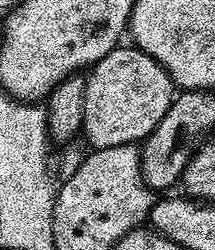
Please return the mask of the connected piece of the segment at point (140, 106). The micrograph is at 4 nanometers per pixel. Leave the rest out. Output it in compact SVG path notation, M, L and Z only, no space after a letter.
M118 45L100 61L93 64L85 79L83 97L83 135L89 138L89 147L140 144L163 121L163 113L173 103L175 84L147 53L135 45Z

